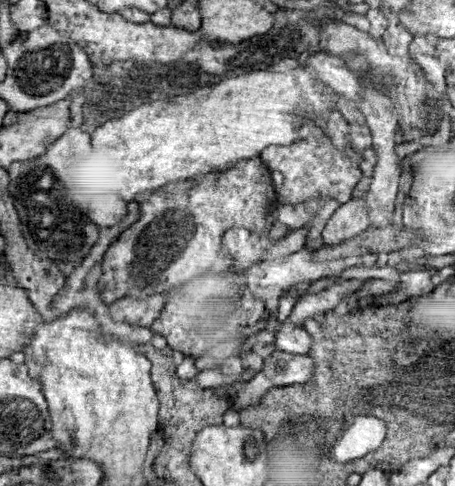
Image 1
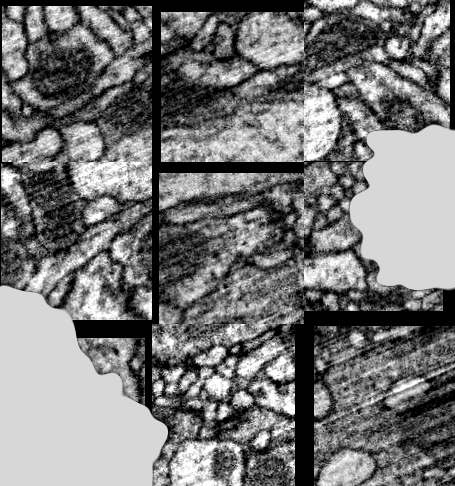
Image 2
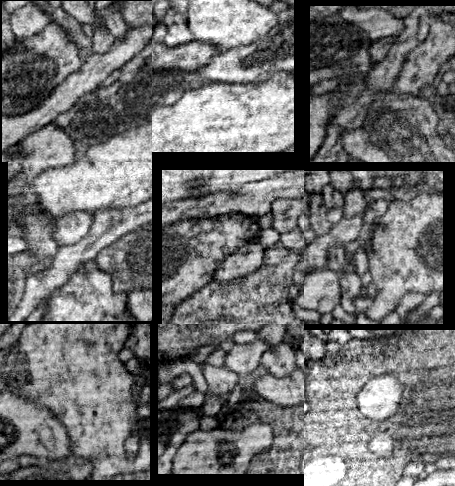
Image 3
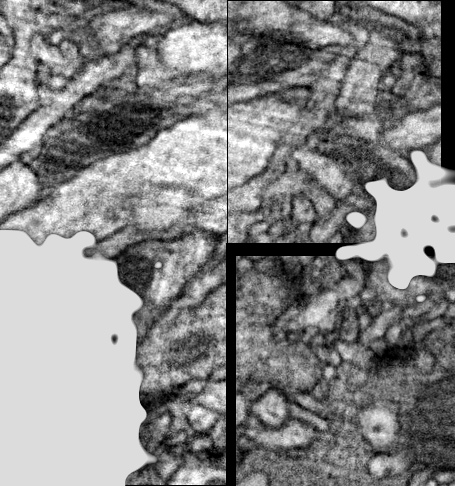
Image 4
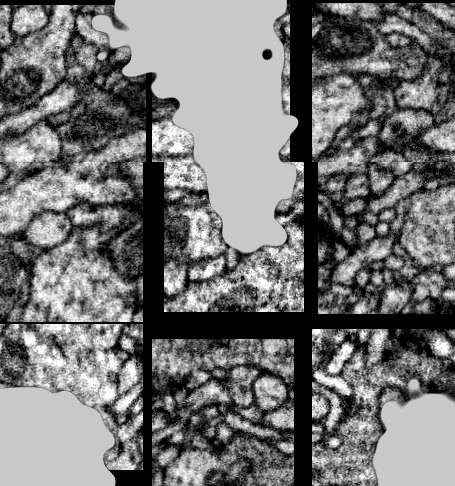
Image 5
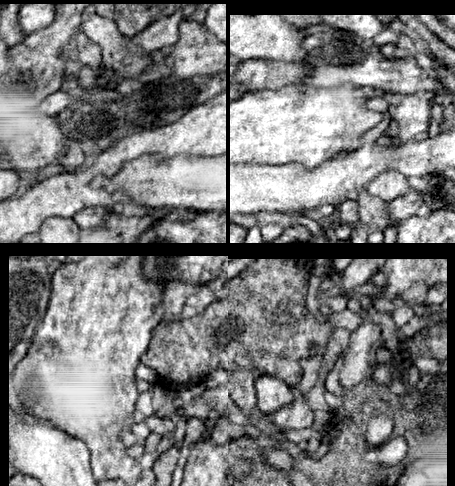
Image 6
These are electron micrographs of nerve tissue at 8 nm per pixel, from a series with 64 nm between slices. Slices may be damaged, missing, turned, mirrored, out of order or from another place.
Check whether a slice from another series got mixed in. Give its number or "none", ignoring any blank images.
none

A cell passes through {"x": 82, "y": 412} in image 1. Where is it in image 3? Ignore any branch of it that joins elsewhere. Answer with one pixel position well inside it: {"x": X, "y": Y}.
{"x": 67, "y": 360}

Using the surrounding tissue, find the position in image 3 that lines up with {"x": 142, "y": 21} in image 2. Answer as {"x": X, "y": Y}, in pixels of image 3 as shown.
{"x": 105, "y": 26}

